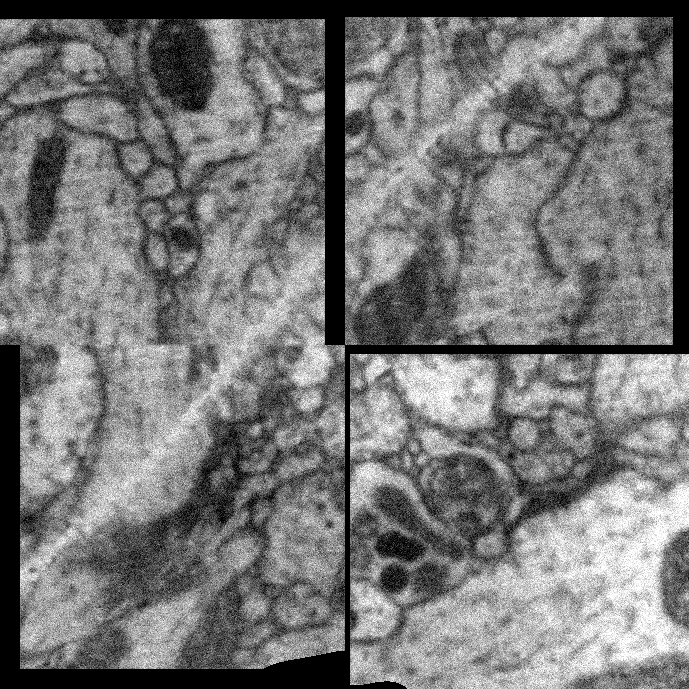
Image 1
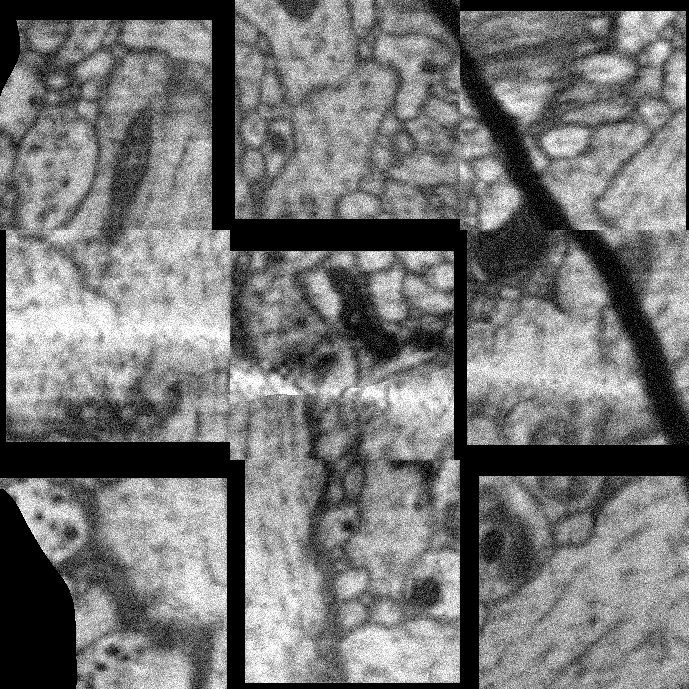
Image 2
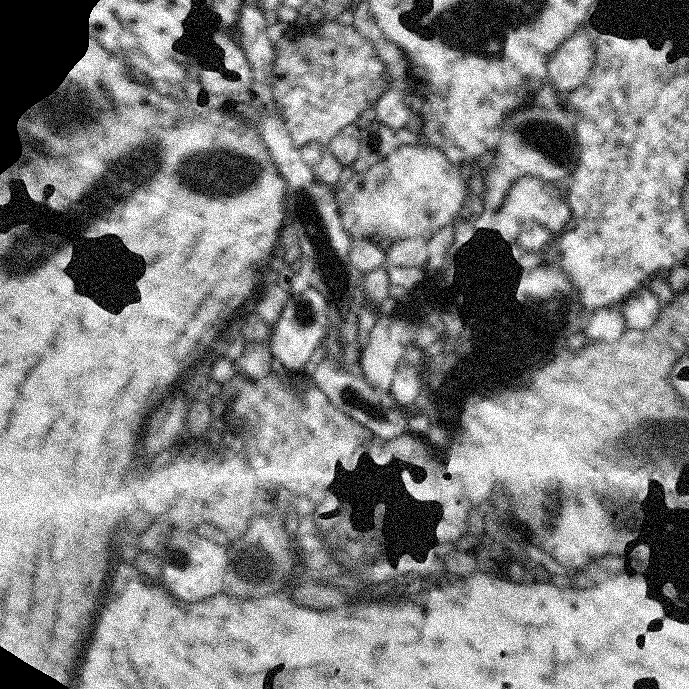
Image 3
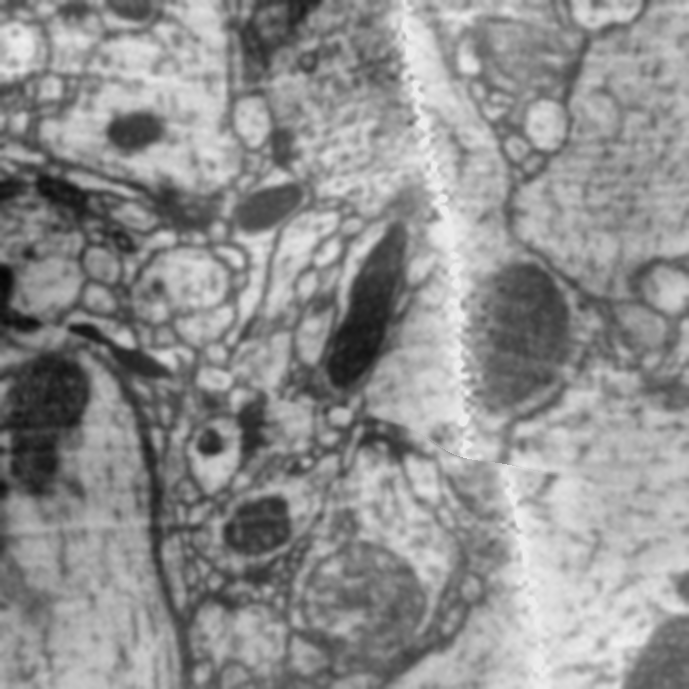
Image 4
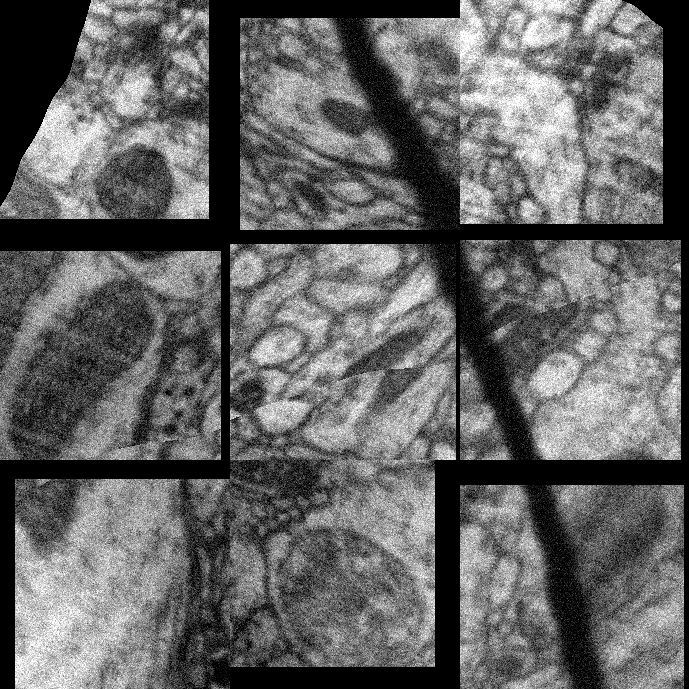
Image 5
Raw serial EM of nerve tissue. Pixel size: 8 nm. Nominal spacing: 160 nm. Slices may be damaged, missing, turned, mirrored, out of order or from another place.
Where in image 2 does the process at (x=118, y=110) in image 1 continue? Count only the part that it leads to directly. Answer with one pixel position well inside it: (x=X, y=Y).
(x=183, y=39)

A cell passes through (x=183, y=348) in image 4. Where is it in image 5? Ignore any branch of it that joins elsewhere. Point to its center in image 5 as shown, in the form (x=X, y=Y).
(x=278, y=347)

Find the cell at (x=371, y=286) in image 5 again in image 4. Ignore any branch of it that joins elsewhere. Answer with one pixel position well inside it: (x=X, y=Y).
(x=195, y=331)

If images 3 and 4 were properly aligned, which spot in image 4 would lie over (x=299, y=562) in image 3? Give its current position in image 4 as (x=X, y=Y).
(x=326, y=649)

